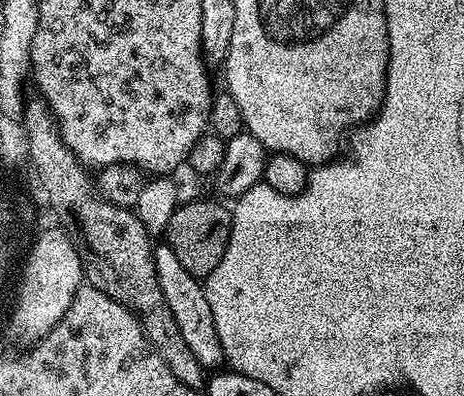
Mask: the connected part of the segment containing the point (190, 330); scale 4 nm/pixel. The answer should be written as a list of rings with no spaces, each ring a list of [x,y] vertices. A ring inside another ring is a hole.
[[[161,240],[153,247],[153,259],[155,260],[155,272],[159,276],[159,288],[163,288],[163,296],[171,307],[171,313],[175,315],[175,325],[179,333],[195,355],[195,360],[206,368],[222,365],[225,362],[223,344],[219,344],[219,328],[215,328],[215,316],[211,313],[211,304],[207,304],[207,296],[202,279],[191,276],[179,256],[170,248],[168,241]]]

